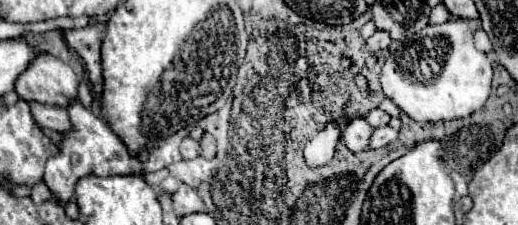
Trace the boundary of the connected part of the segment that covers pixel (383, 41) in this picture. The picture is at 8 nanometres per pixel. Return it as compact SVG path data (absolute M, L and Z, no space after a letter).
M376 31L368 41L366 41L366 47L368 51L380 51L380 49L386 49L390 45L390 35L386 35L386 31Z

